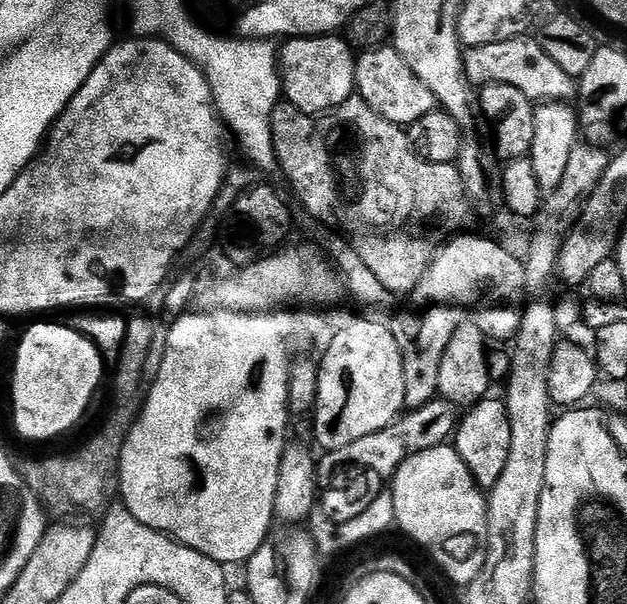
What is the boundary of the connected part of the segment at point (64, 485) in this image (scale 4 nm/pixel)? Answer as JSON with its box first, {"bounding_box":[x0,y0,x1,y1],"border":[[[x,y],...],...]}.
{"bounding_box":[17,317,154,514],"border":[[[130,317],[126,322],[126,338],[122,344],[122,354],[118,356],[114,373],[114,406],[110,418],[102,425],[102,430],[83,449],[75,451],[71,457],[50,457],[47,461],[17,462],[18,472],[25,476],[30,488],[51,510],[58,513],[98,513],[105,514],[120,493],[118,484],[118,464],[122,458],[122,448],[130,428],[137,421],[144,404],[142,372],[154,345],[154,325],[146,317]]]}

